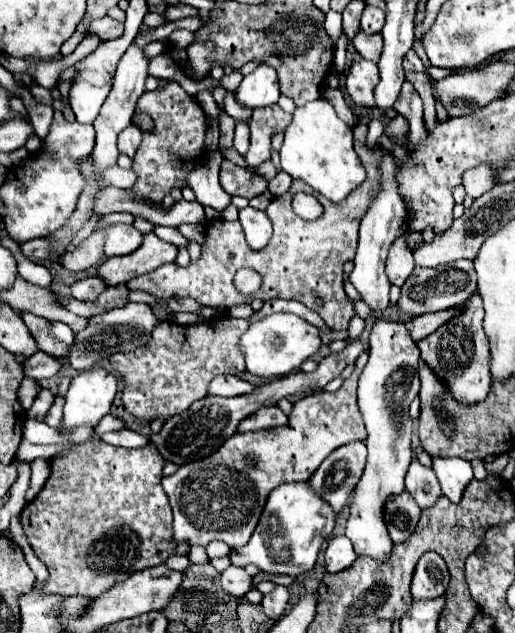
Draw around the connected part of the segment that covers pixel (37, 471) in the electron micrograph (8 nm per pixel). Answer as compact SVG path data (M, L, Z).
M37 458L30 464L31 466L31 478L30 486L26 492L25 499L27 502L31 502L37 494L42 490L46 480L50 475L50 461L43 458Z

